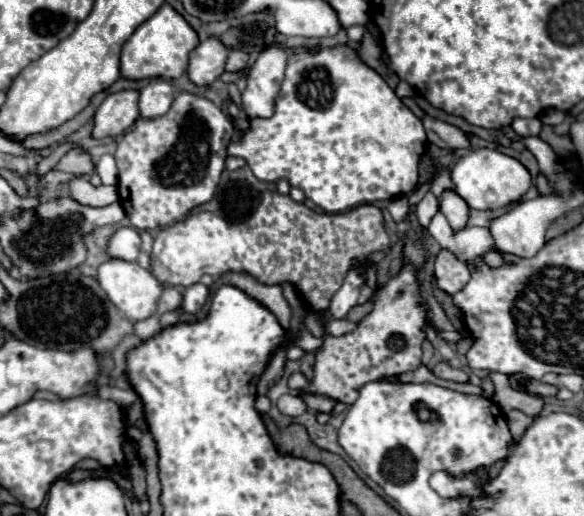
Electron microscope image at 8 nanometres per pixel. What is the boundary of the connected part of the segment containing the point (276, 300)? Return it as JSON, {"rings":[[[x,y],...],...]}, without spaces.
{"rings":[[[235,272],[223,274],[221,284],[233,284],[235,288],[241,288],[247,296],[253,296],[259,304],[265,304],[265,308],[269,308],[269,312],[273,312],[277,316],[277,320],[283,328],[289,328],[291,310],[283,298],[281,286],[265,286],[247,274],[235,274]]]}

